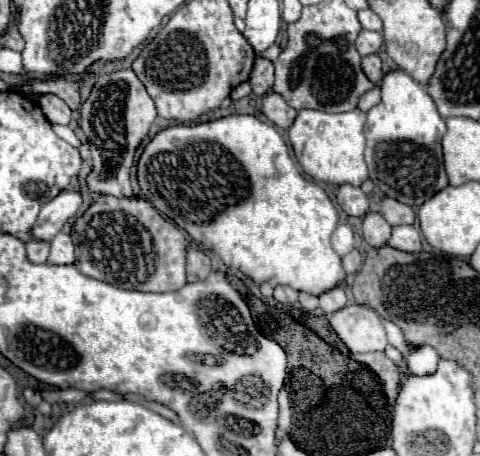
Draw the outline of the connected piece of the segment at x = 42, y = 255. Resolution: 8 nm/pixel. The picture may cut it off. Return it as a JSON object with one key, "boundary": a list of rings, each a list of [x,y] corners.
{"boundary":[[[31,240],[27,242],[27,258],[31,262],[37,262],[37,264],[43,264],[47,262],[47,256],[49,256],[49,242],[47,240]]]}

